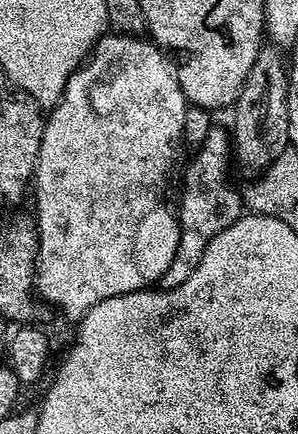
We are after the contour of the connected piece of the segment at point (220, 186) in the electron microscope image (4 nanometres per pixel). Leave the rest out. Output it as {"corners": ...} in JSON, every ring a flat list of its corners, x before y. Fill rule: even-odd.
{"corners":[[215,124,207,132,207,136,196,147,197,155,193,163,185,170,185,187,181,190,181,206,179,205,179,244,175,248,175,256,161,277,160,285,166,290,175,288,199,268,199,260,203,260,203,252,207,252,207,244,223,232,235,220,243,216,243,194,233,183,233,174,229,171,229,158,234,157,235,151,231,134,221,124]]}

